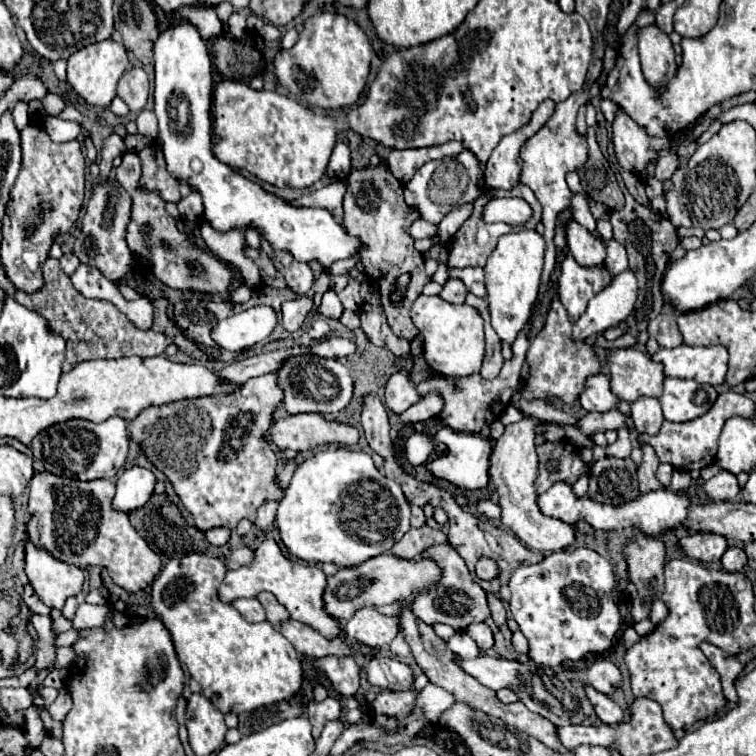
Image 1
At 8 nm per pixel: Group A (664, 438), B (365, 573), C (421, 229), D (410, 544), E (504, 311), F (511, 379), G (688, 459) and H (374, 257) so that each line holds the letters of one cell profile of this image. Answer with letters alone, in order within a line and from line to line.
A G
B
C
D
E
F
H

